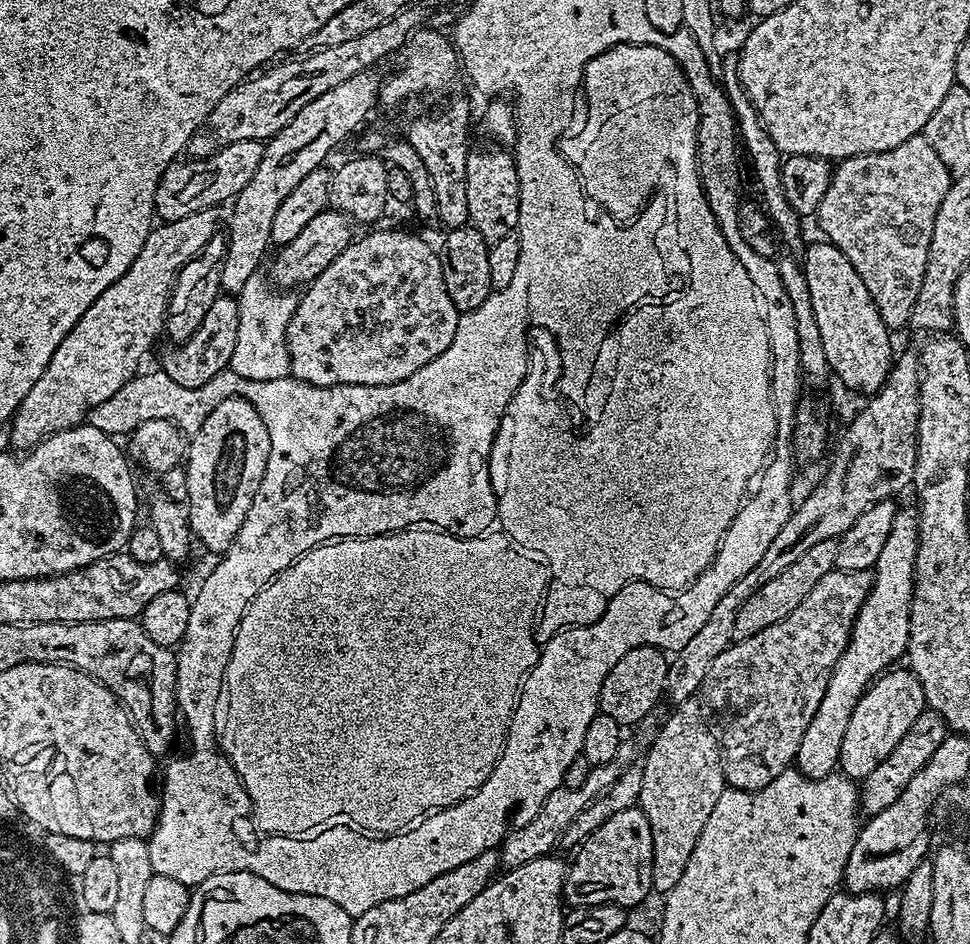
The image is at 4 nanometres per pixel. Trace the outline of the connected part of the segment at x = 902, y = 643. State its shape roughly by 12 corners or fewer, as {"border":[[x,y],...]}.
{"border":[[897,511],[794,764],[837,771],[868,682],[907,653],[917,513]]}

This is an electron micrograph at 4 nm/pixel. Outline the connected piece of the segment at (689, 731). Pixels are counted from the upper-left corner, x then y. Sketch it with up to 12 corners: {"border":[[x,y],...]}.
{"border":[[676,712],[648,748],[638,807],[666,894],[725,783],[717,737]]}

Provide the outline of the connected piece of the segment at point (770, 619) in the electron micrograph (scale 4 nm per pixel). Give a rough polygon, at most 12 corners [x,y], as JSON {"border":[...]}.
{"border":[[836,540],[810,546],[737,610],[741,637],[796,609],[836,562]]}

